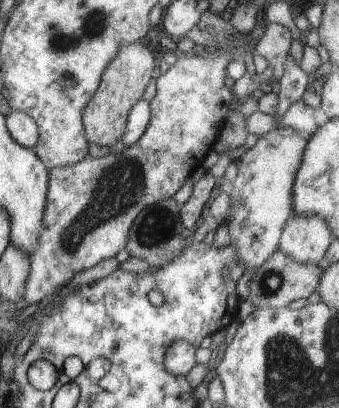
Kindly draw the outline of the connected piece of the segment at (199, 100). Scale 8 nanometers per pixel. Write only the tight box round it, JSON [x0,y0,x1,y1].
[23,52,236,304]

